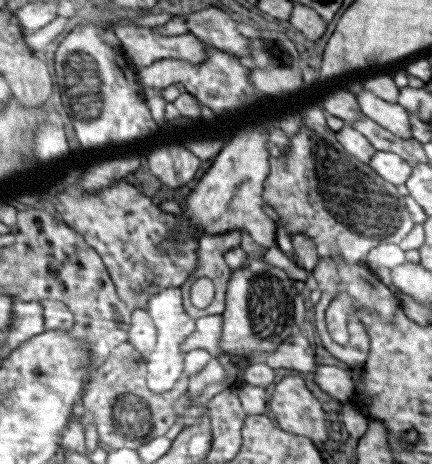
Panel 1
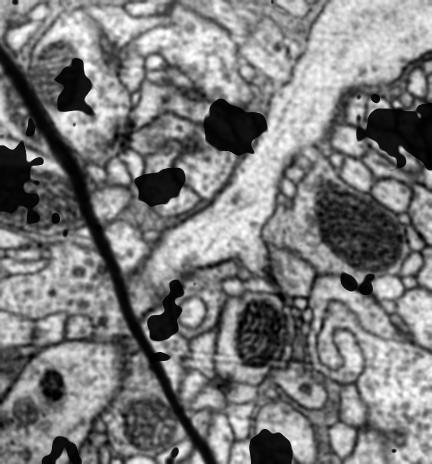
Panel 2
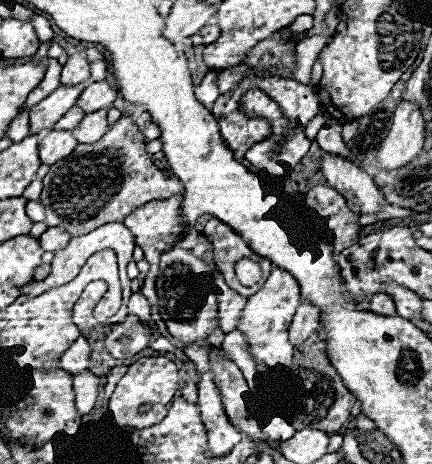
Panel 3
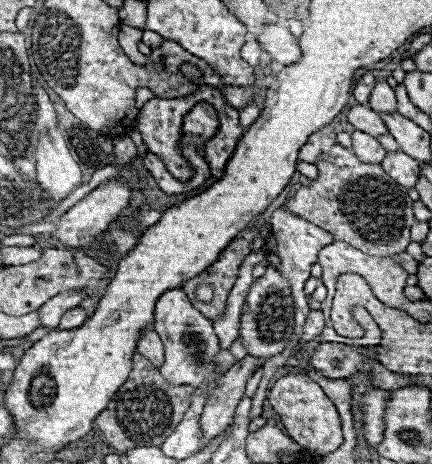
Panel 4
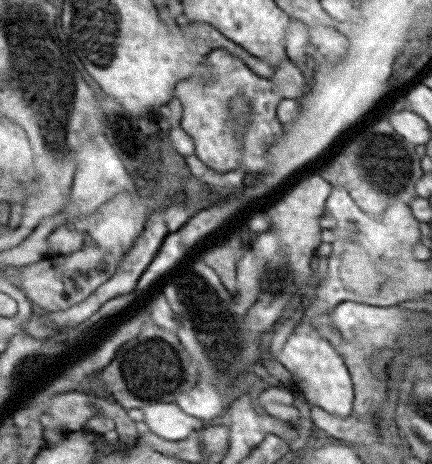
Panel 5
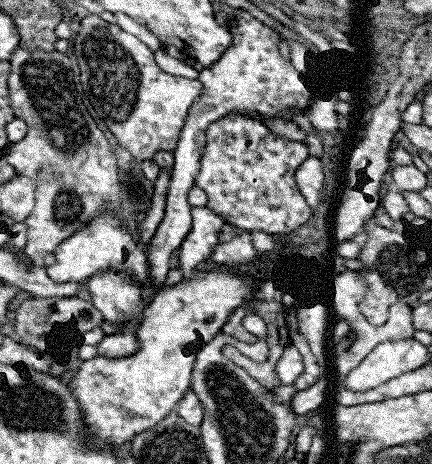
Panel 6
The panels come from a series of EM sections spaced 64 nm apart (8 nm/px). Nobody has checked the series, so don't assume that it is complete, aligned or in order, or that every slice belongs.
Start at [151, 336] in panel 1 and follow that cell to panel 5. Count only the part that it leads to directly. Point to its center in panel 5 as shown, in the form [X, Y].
[162, 314]

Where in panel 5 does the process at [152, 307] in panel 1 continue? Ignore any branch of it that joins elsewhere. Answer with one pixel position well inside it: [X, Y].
[209, 329]

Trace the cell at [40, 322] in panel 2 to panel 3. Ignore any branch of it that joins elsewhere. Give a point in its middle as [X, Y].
[408, 305]

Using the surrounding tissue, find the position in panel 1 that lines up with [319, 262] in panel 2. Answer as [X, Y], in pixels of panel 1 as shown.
[322, 229]

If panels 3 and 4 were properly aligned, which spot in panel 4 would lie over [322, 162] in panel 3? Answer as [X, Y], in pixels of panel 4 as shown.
[133, 179]

